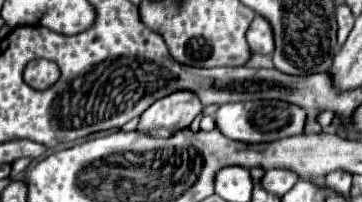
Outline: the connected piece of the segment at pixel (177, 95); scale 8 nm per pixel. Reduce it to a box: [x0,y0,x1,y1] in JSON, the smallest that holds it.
[139,91,203,137]

